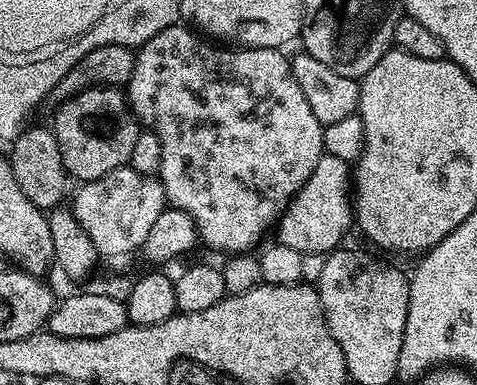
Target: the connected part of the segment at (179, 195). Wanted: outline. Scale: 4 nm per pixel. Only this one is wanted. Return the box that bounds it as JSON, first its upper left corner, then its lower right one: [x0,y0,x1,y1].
[127,24,325,256]

